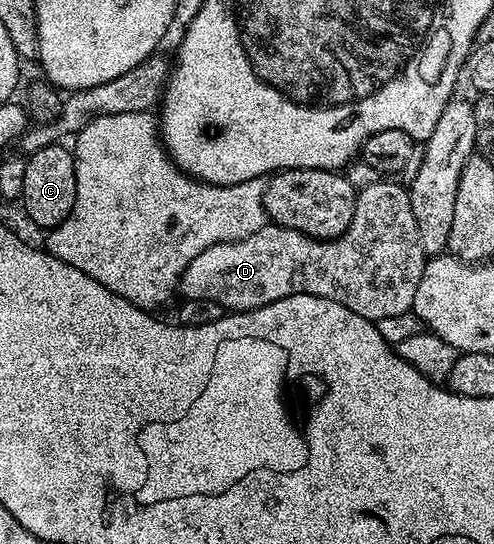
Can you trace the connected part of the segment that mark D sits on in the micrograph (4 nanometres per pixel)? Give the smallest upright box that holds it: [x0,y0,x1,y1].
[178,179,428,322]

